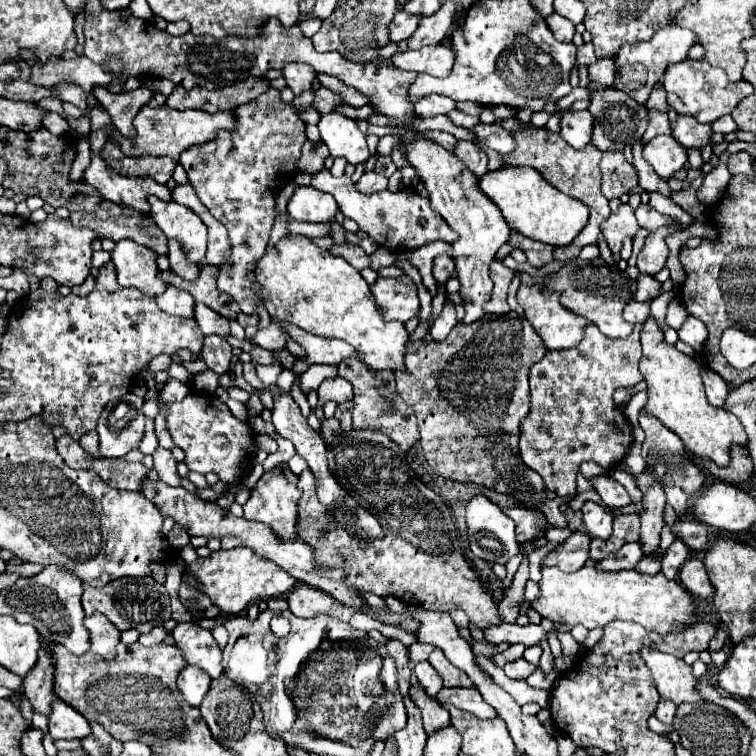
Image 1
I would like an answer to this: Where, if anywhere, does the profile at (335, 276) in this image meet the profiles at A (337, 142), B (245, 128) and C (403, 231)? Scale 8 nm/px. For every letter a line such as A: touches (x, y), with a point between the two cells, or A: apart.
A: apart
B: touches (256, 280)
C: apart

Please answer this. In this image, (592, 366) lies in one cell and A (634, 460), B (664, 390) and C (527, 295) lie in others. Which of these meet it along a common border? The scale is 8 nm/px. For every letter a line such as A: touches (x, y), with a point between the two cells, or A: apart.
A: touches (627, 452)
B: touches (640, 353)
C: touches (572, 346)

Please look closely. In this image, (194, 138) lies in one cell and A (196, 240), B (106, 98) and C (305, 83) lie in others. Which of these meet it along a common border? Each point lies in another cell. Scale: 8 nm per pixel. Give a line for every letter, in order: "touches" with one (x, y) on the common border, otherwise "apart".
A: apart
B: touches (133, 126)
C: apart

